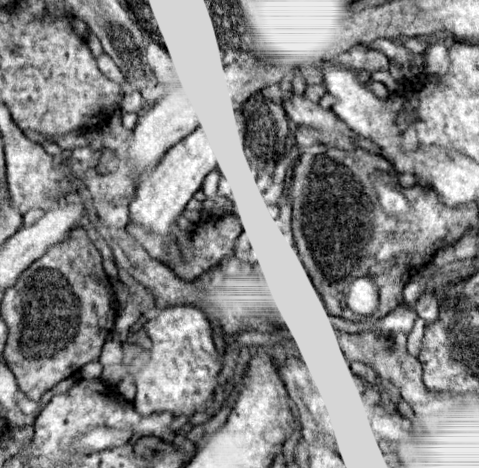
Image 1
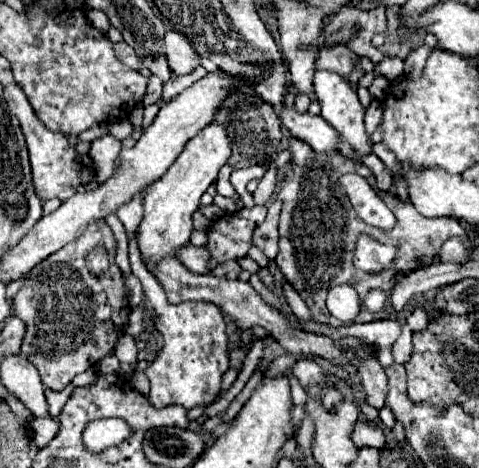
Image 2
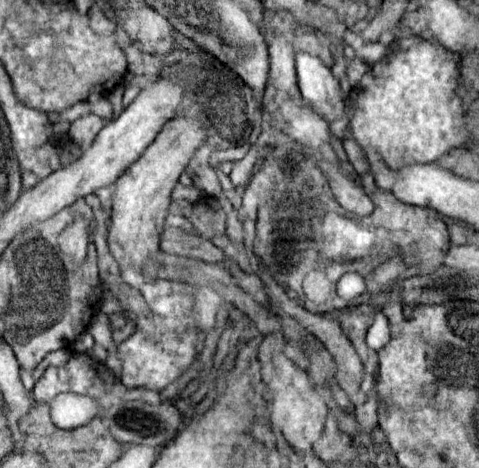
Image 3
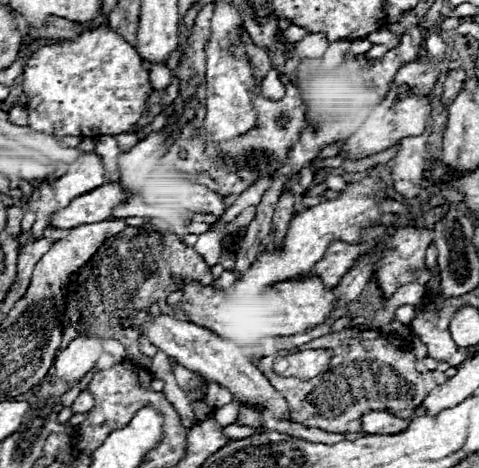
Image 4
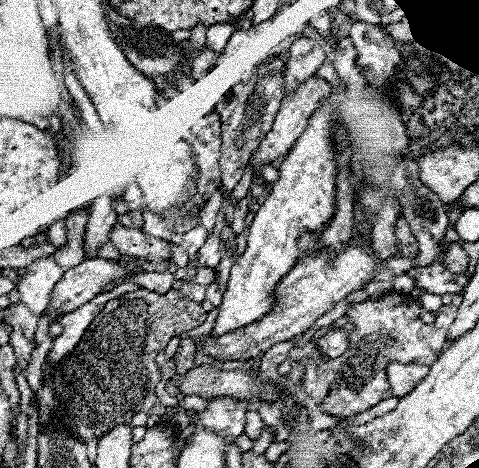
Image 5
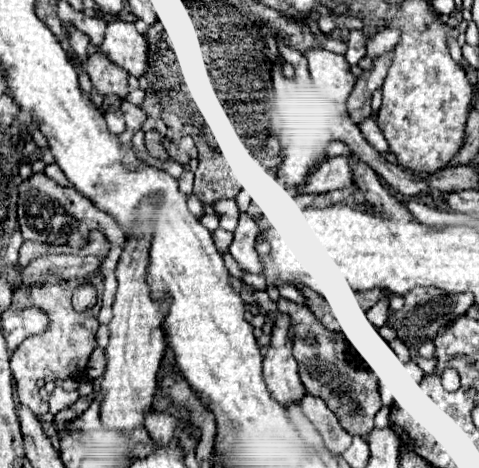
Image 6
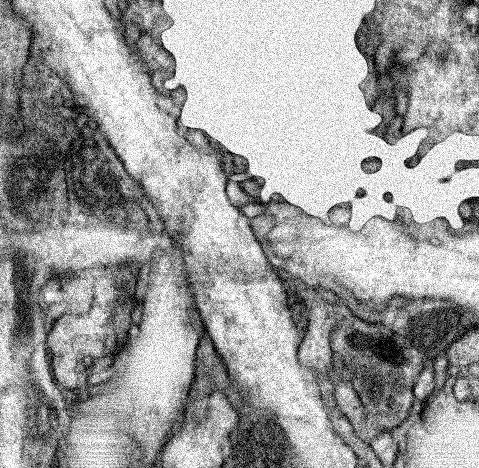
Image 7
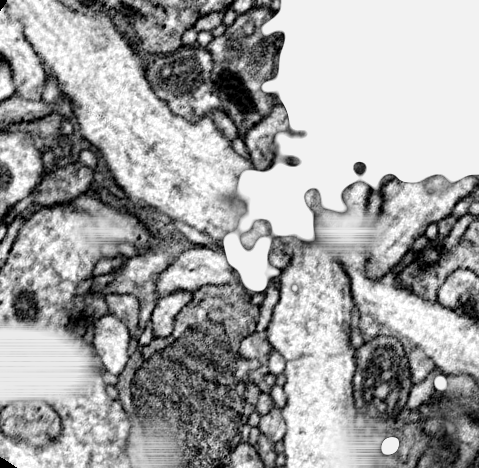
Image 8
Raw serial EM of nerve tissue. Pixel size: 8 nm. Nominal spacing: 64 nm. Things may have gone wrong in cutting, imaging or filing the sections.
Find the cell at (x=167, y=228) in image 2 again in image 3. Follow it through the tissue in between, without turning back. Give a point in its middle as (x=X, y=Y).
(x=136, y=227)

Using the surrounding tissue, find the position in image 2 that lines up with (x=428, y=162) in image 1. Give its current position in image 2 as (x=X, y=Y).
(x=404, y=171)

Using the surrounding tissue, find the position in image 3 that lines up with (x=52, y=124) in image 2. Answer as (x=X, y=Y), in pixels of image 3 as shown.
(x=32, y=100)

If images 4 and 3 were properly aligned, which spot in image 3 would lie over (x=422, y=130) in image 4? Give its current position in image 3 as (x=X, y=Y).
(x=269, y=419)

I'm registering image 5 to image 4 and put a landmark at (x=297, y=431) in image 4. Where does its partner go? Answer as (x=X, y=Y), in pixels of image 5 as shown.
(x=339, y=419)

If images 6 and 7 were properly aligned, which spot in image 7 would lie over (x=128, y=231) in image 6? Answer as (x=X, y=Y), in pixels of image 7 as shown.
(x=169, y=213)

